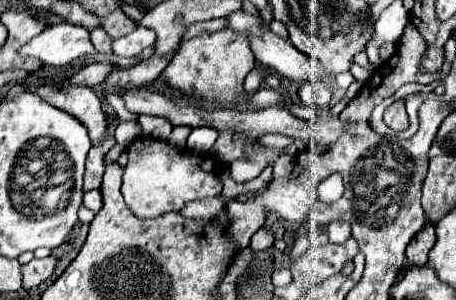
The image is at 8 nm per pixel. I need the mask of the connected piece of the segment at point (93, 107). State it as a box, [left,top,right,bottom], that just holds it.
[32,86,106,146]

